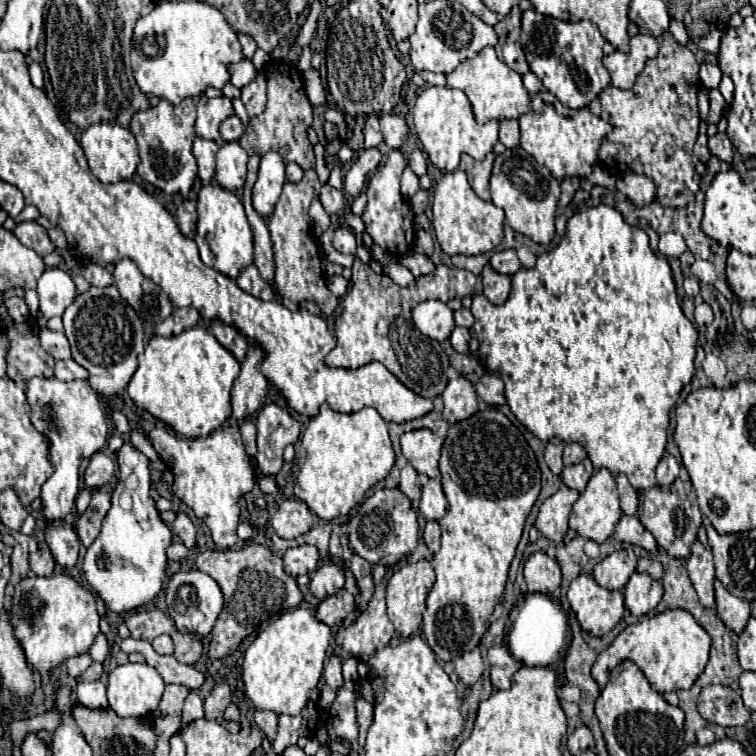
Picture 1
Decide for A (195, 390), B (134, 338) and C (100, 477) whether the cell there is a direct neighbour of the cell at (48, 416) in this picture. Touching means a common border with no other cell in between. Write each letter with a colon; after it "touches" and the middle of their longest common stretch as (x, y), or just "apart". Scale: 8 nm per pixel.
A: apart
B: touches (94, 390)
C: touches (96, 452)

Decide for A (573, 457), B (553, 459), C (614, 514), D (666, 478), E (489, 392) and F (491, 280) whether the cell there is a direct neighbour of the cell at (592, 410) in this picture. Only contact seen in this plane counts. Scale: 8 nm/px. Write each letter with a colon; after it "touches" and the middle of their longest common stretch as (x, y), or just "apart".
A: touches (581, 444)
B: touches (556, 437)
C: touches (605, 468)
D: touches (656, 467)
E: touches (501, 380)
F: touches (507, 297)

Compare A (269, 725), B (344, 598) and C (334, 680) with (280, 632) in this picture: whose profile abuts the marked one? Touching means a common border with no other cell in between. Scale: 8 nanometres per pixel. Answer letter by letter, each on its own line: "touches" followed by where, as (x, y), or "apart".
A: touches (268, 710)
B: touches (323, 622)
C: touches (323, 666)

